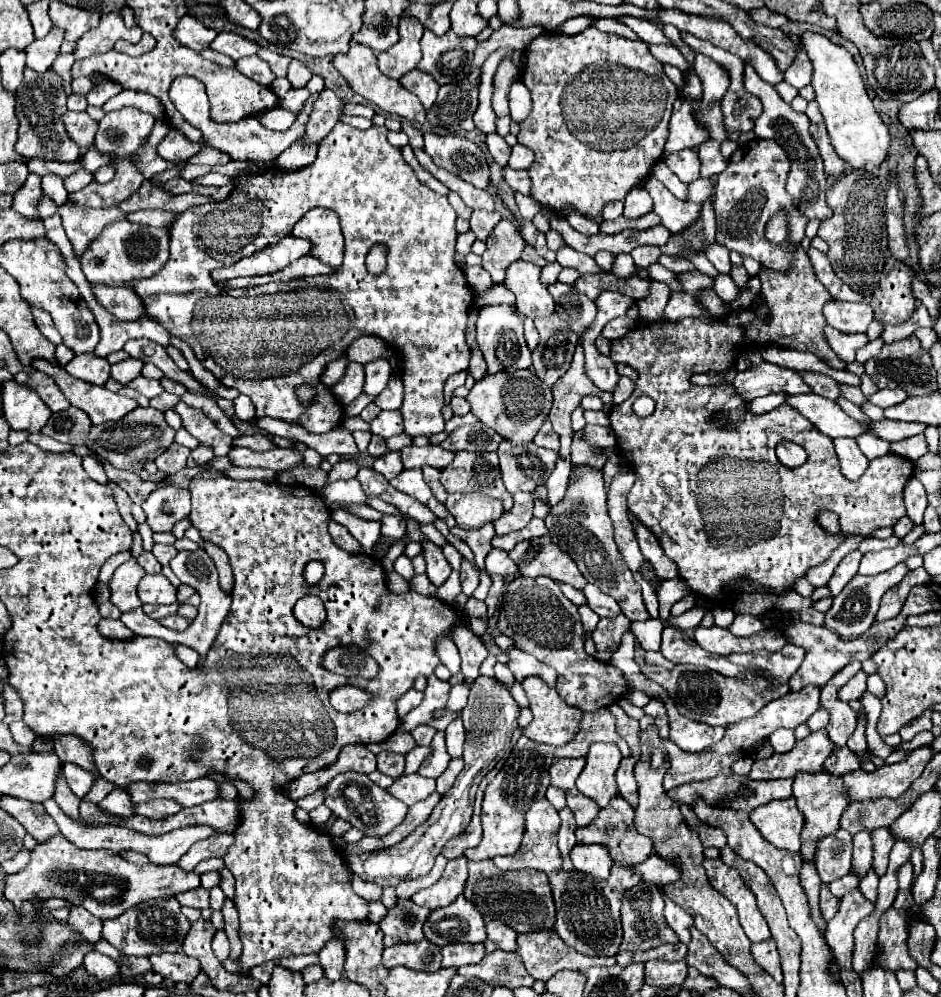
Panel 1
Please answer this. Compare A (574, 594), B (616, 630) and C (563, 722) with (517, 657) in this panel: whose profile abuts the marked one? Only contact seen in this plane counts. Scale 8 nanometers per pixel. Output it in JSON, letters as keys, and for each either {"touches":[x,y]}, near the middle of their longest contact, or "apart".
{"A":"apart","B":"apart","C":{"touches":[540,679]}}

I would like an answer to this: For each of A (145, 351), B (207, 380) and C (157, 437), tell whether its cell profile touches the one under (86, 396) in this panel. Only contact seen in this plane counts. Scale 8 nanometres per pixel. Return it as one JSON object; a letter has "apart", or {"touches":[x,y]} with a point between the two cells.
{"A":"apart","B":"apart","C":{"touches":[115,420]}}

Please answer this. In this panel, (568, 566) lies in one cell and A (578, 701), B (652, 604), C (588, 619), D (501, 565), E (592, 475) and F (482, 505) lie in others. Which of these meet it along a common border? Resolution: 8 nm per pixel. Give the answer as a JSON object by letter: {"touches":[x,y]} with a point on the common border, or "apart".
{"A":{"touches":[539,576]},"B":"apart","C":"apart","D":{"touches":[514,562]},"E":{"touches":[568,556]},"F":"apart"}

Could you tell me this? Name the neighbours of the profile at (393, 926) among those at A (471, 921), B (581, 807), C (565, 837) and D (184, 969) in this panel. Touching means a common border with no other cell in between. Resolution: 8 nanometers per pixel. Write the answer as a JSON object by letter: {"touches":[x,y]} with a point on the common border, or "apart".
{"A":{"touches":[425,924]},"B":"apart","C":"apart","D":"apart"}

